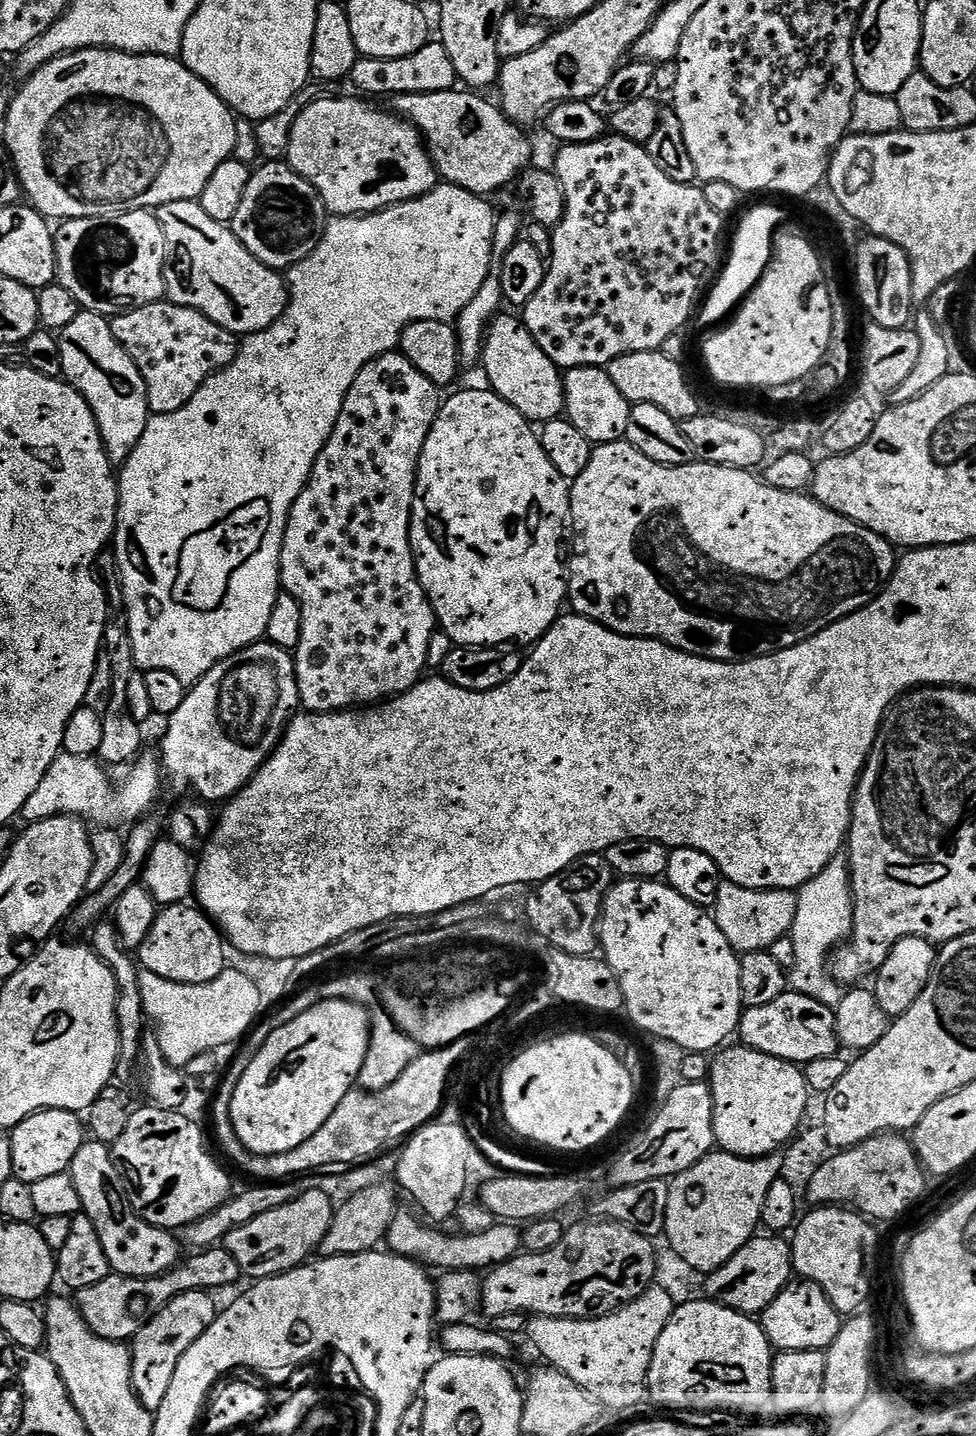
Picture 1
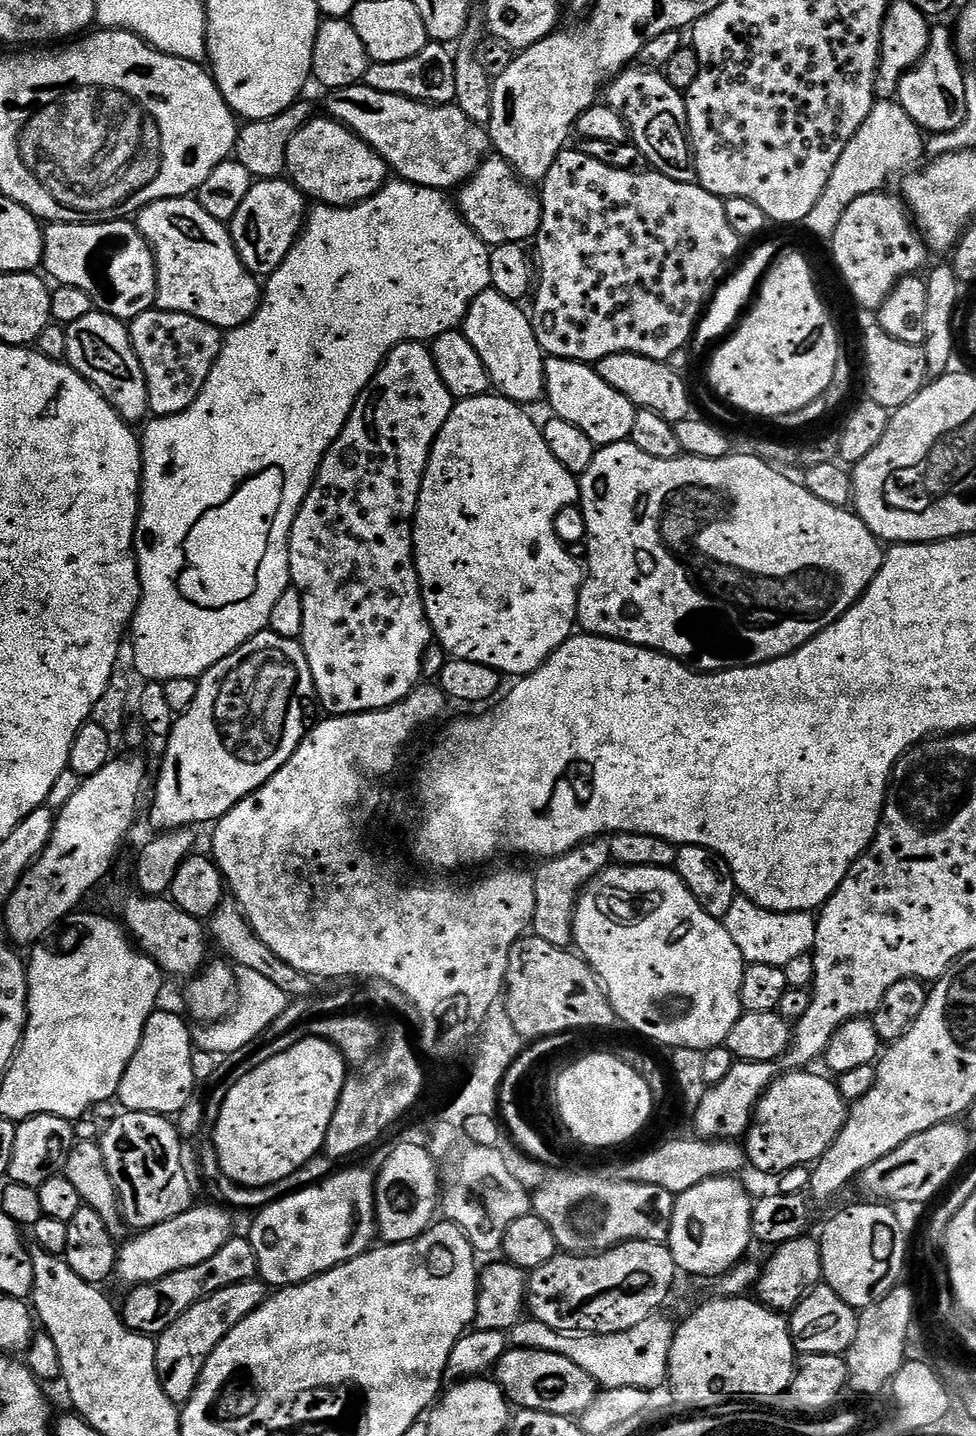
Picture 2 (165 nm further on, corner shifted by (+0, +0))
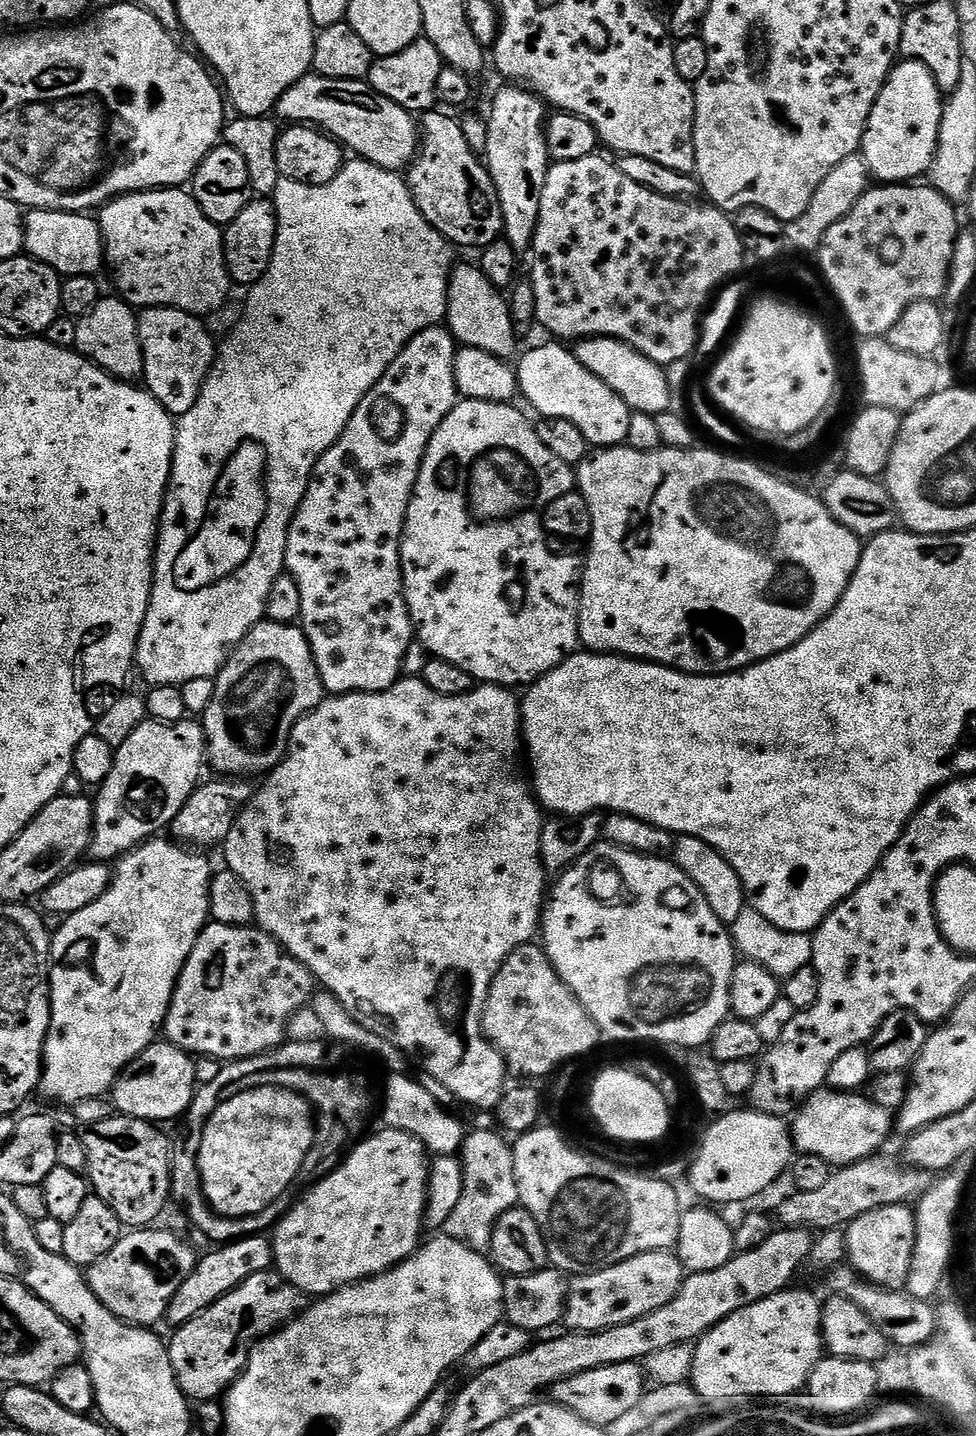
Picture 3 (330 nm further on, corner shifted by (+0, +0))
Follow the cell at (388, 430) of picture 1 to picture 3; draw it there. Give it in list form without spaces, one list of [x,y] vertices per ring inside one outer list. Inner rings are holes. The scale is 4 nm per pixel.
[[[437,326],[422,330],[408,345],[394,358],[394,362],[386,370],[386,374],[369,390],[366,398],[354,410],[346,430],[326,450],[326,454],[312,471],[312,480],[308,483],[306,494],[290,522],[290,530],[286,538],[286,554],[284,555],[284,567],[287,575],[298,582],[298,591],[302,594],[302,610],[299,623],[304,629],[304,635],[308,638],[308,645],[312,651],[314,662],[318,666],[318,674],[324,683],[325,693],[337,696],[346,696],[349,692],[384,692],[391,684],[401,679],[402,658],[406,658],[406,650],[414,642],[414,629],[412,627],[412,615],[408,609],[408,603],[404,597],[404,575],[400,565],[400,543],[404,537],[404,522],[408,518],[408,503],[412,501],[412,493],[416,490],[416,479],[420,473],[420,464],[424,461],[424,455],[428,449],[430,438],[434,430],[450,414],[450,410],[458,403],[458,393],[454,382],[454,358],[458,341],[447,327]]]

